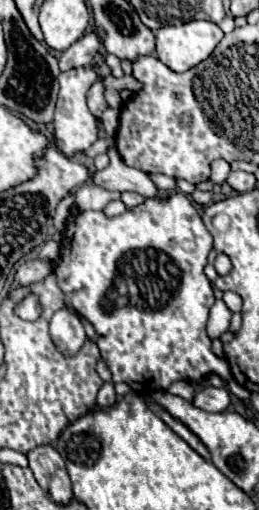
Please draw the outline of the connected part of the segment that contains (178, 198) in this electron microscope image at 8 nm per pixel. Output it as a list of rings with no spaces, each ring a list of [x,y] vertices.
[[[170,193],[170,197],[152,197],[152,199],[146,199],[146,203],[134,207],[134,209],[128,209],[126,213],[118,215],[118,217],[106,217],[102,211],[84,211],[84,213],[76,213],[72,223],[66,225],[66,231],[64,231],[64,237],[62,237],[62,245],[60,245],[60,261],[54,269],[54,277],[56,277],[56,283],[58,287],[62,289],[62,293],[66,295],[66,299],[72,303],[72,307],[82,313],[96,329],[96,345],[100,349],[100,355],[102,355],[102,361],[108,365],[110,373],[112,373],[112,379],[114,383],[126,383],[132,387],[134,393],[138,395],[150,395],[154,391],[160,391],[160,389],[168,389],[172,383],[176,381],[192,381],[192,383],[198,383],[202,381],[206,375],[210,373],[218,373],[220,377],[224,379],[232,379],[232,373],[230,373],[230,367],[224,359],[216,357],[210,349],[210,337],[206,335],[206,321],[208,321],[208,311],[214,303],[214,291],[212,291],[212,285],[210,281],[206,279],[204,275],[204,265],[208,263],[208,253],[212,249],[212,237],[208,233],[208,229],[204,227],[202,223],[202,217],[194,205],[194,201],[190,197],[186,197],[184,193]]]

